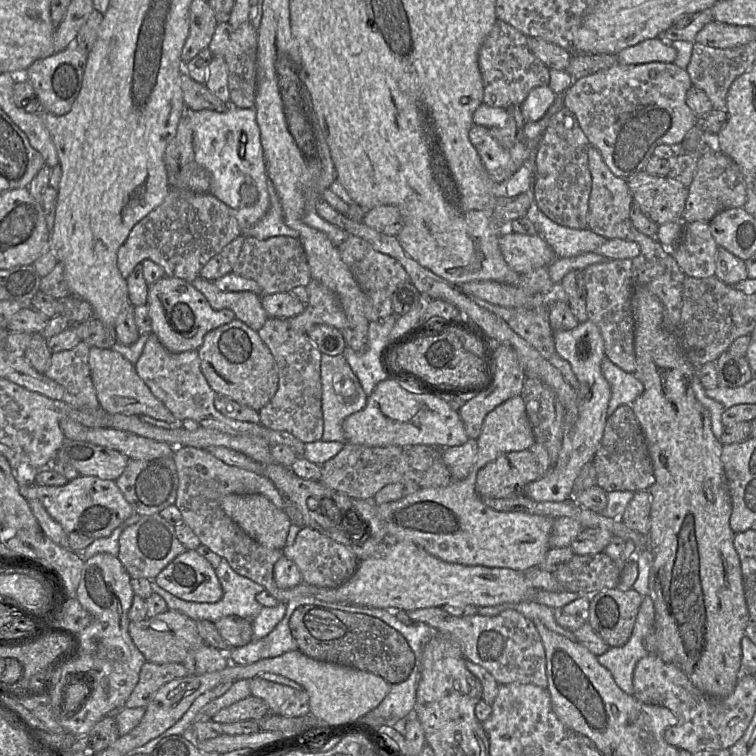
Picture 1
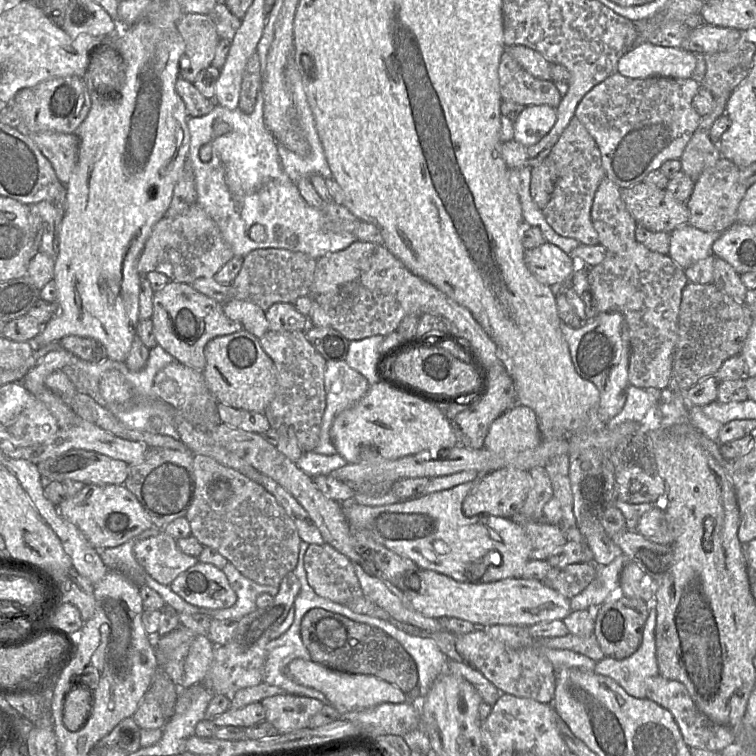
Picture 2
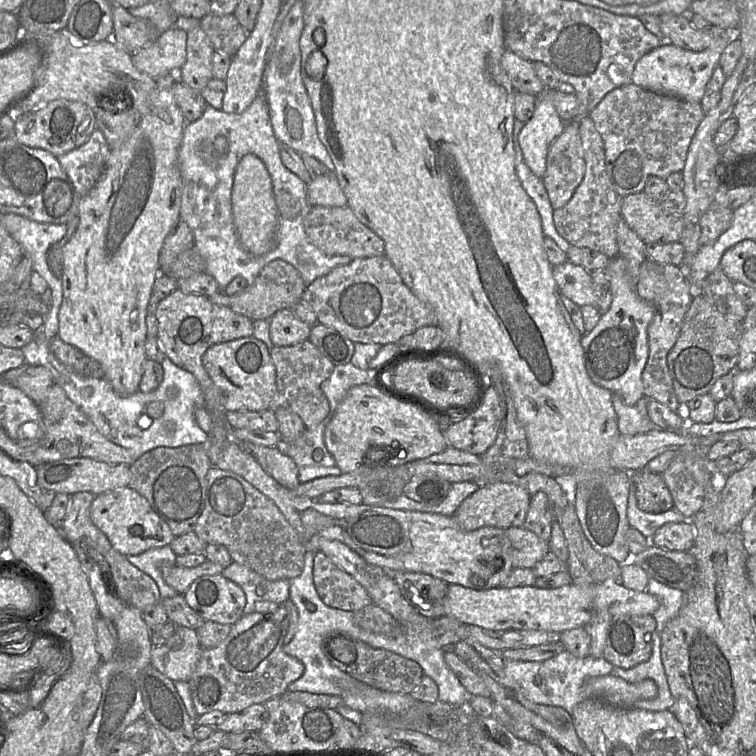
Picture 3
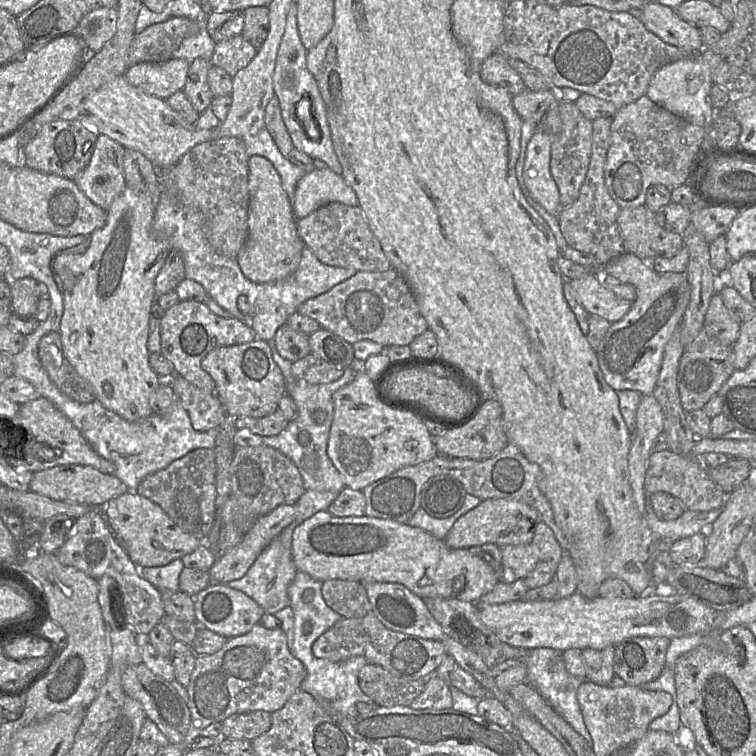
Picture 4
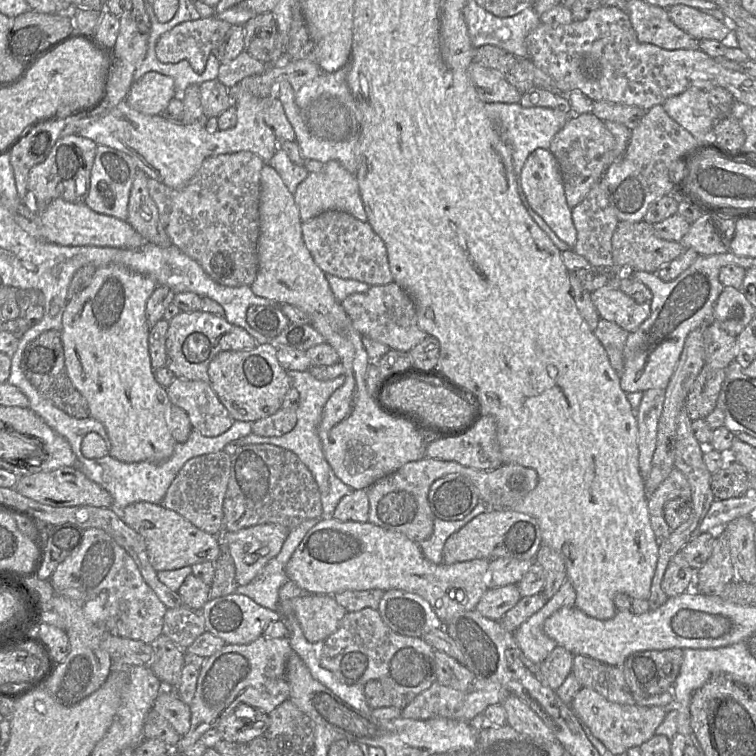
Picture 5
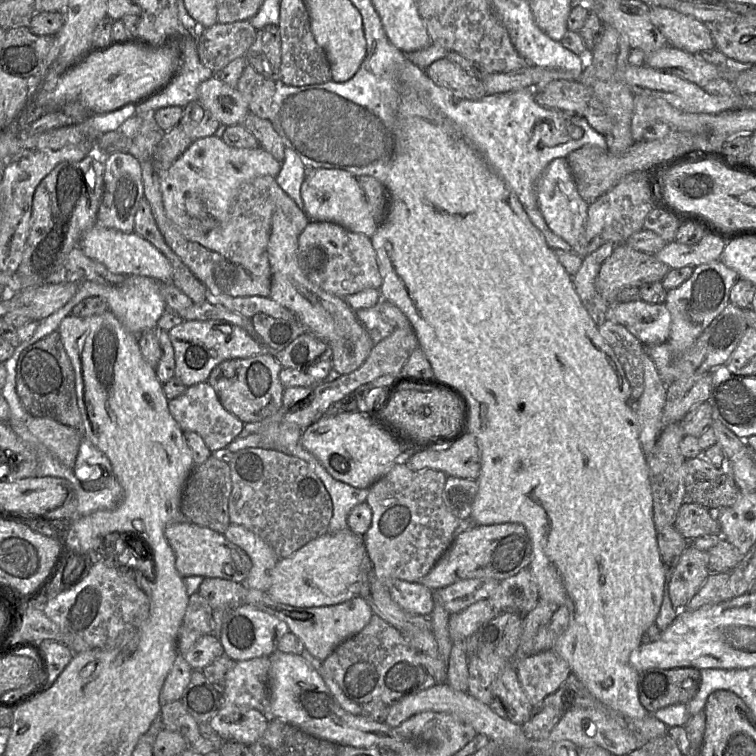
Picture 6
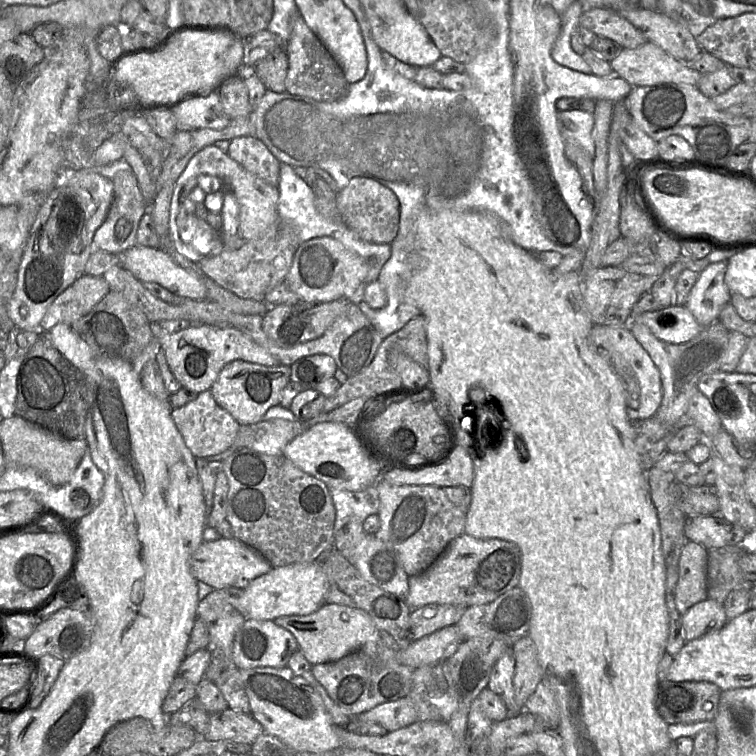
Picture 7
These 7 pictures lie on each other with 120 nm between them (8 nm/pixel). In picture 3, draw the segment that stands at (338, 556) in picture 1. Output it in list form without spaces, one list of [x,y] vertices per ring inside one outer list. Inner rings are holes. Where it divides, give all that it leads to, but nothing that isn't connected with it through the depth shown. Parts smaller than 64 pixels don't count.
[[[319,552],[313,558],[313,582],[320,599],[328,607],[357,612],[372,604],[362,585]]]

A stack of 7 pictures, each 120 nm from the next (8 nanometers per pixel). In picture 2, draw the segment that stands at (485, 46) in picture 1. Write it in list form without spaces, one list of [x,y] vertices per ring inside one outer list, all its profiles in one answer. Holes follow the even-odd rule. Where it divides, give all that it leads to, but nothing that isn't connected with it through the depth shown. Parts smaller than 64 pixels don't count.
[[[506,49],[498,68],[499,88],[502,100],[515,102],[524,107],[548,105],[556,109],[562,95],[554,82],[535,78],[512,57]]]

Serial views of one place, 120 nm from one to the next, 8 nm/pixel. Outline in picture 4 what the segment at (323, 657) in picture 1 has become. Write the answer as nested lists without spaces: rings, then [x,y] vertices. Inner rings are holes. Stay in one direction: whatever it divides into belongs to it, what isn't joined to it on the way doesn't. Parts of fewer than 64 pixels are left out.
[[[367,662],[359,671],[360,689],[376,704],[384,707],[409,706],[424,690],[425,679],[406,681],[393,676],[383,667]]]

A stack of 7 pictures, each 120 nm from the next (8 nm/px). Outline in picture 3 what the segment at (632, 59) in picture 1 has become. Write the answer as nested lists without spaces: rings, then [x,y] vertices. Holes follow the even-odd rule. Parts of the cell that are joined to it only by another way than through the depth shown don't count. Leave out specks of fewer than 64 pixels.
[[[713,27],[714,41],[700,52],[681,49],[668,42],[641,57],[634,68],[631,82],[641,88],[700,103],[713,71],[718,67],[724,49],[736,38],[737,30]]]

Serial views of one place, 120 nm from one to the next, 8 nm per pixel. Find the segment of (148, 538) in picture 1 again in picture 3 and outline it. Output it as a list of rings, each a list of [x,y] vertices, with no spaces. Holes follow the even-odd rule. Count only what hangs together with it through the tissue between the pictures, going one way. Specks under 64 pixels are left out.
[[[205,561],[194,568],[173,566],[162,566],[161,573],[164,581],[172,587],[179,595],[184,595],[189,586],[199,577],[205,575],[222,574],[224,568],[221,565]]]

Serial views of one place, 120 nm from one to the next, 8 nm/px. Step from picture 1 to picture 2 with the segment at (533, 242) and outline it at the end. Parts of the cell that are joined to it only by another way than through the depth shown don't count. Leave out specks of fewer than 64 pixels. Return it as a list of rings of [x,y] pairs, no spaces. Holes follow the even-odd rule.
[[[548,242],[525,250],[524,261],[535,278],[548,286],[555,284],[568,286],[570,277],[575,271],[571,255]]]

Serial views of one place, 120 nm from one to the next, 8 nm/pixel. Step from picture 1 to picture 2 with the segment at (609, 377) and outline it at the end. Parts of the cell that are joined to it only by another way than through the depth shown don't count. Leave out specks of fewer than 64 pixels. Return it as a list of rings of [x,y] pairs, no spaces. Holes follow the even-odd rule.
[[[634,385],[627,388],[626,402],[622,410],[606,424],[607,428],[615,428],[625,422],[651,421],[655,410],[663,400],[663,392],[655,389],[641,389]]]

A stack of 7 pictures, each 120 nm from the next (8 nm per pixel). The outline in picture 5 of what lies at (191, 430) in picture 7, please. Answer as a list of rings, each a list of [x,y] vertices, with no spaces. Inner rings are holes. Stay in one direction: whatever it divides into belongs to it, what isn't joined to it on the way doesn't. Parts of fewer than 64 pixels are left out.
[[[175,378],[167,388],[172,405],[183,409],[193,429],[206,437],[226,432],[234,419],[207,382]]]

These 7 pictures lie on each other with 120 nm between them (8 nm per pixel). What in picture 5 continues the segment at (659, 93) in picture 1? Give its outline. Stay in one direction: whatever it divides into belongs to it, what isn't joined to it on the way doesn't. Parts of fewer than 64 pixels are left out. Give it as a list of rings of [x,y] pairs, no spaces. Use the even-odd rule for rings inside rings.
[[[661,105],[647,110],[640,123],[631,130],[624,155],[607,168],[599,181],[618,221],[640,222],[654,201],[674,194],[674,183],[679,175],[672,178],[671,174],[675,167],[682,169],[682,162],[678,158],[698,142]]]

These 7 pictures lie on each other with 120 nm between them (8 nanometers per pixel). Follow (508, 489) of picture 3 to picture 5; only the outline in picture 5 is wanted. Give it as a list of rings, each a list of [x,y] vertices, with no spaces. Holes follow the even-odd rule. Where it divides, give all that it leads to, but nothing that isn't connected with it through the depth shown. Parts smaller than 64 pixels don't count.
[[[488,508],[447,539],[443,563],[454,564],[474,559],[492,561],[501,557],[535,560],[541,544],[541,530],[535,518],[510,509]]]

